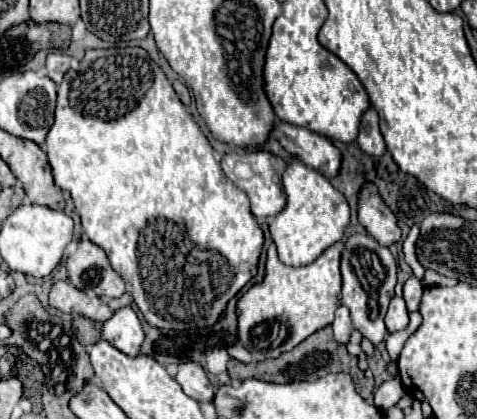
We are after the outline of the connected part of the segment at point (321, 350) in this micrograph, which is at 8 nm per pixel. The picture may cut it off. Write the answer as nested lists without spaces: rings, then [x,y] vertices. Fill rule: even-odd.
[[[324,327],[310,335],[306,341],[302,341],[298,347],[288,351],[286,355],[280,355],[278,359],[268,359],[266,363],[240,363],[236,359],[230,359],[228,363],[228,375],[234,381],[246,381],[246,379],[260,379],[270,383],[292,383],[292,381],[316,381],[318,377],[326,373],[348,373],[352,375],[354,383],[358,385],[358,395],[368,399],[374,391],[374,379],[366,379],[364,373],[358,369],[358,359],[350,357],[344,345],[334,343],[330,327]]]

